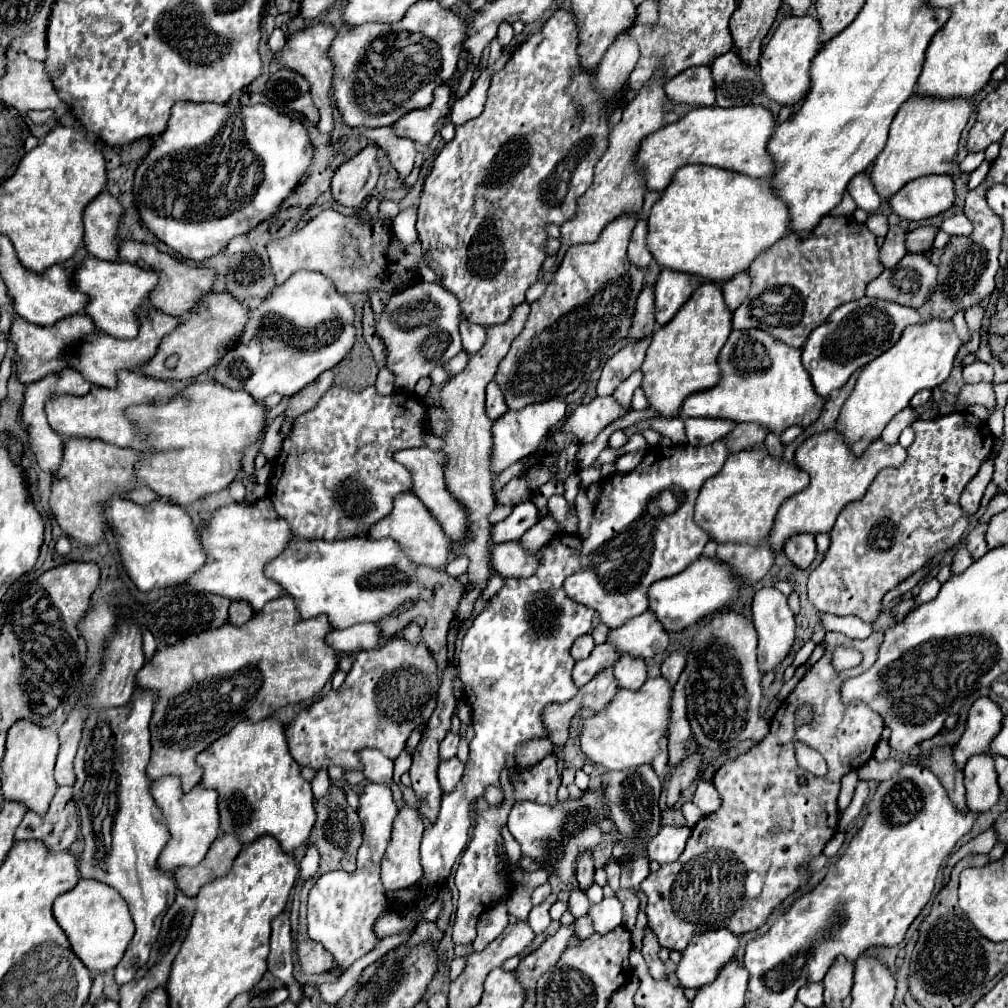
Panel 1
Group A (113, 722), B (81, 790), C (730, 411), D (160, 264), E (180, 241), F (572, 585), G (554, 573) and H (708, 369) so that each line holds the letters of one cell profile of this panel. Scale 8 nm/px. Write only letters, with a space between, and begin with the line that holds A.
A B
C
D
E
F
G
H

